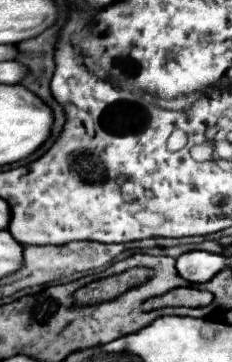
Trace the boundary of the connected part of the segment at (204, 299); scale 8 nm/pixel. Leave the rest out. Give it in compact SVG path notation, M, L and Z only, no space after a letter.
M176 288L170 290L164 296L158 298L150 298L146 300L146 310L158 310L164 306L190 306L190 308L198 308L198 306L208 306L212 302L212 294L210 292L202 292L196 288Z

